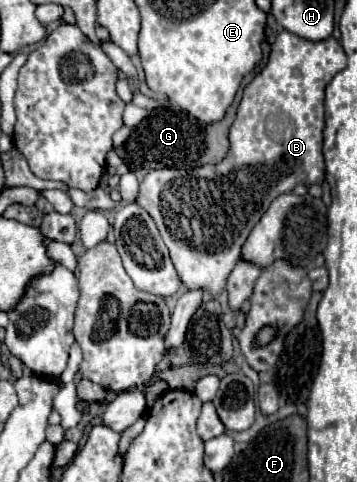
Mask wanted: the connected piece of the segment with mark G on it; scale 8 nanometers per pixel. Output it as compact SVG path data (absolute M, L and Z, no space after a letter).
M249 74L242 80L241 86L236 93L232 107L228 109L226 117L218 123L198 123L194 117L188 117L186 111L180 109L172 109L172 107L162 107L162 109L154 109L150 117L146 117L140 125L134 127L134 133L128 137L128 149L124 143L124 161L128 163L130 169L162 169L162 167L176 167L176 169L194 169L200 165L214 165L220 163L228 149L230 149L230 141L228 141L228 131L236 119L236 109L240 105L242 92L246 85L253 79L253 74Z

